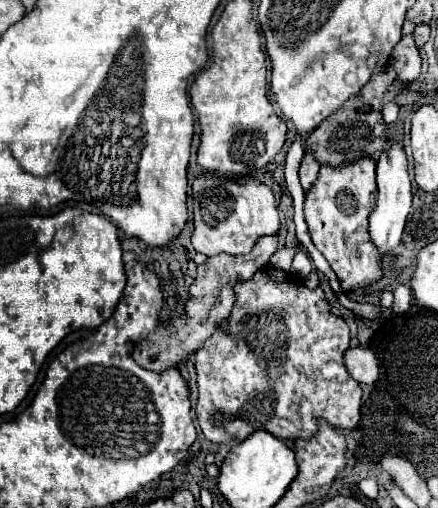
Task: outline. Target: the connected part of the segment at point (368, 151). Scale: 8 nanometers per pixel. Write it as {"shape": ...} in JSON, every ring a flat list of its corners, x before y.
{"shape":[[384,69,382,73,376,73,370,77,370,81,362,87,358,97,352,97,338,109,338,113,332,113,308,139,310,151,316,153,316,159,320,163,330,163,330,165,340,165,346,161,356,161,362,157,378,159,378,155,386,149,388,137,386,137,386,125,382,121,382,97,386,89,396,81,394,69]]}

